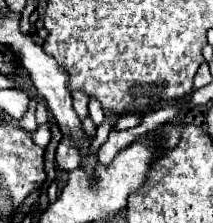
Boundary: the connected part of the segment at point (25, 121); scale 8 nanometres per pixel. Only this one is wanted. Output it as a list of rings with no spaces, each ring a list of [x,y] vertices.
[[[31,99],[29,103],[29,108],[26,112],[26,116],[20,120],[20,126],[26,130],[26,132],[34,132],[36,130],[36,118],[35,111],[37,107],[37,101]]]

